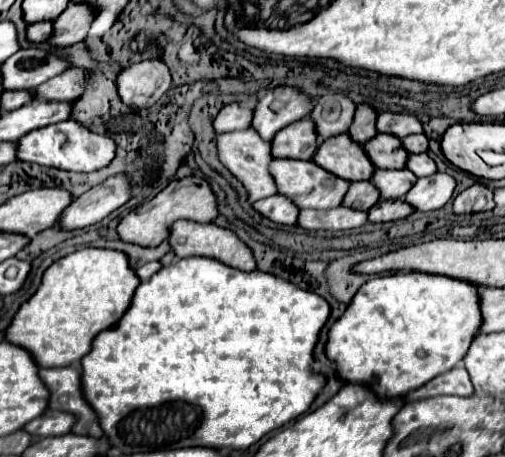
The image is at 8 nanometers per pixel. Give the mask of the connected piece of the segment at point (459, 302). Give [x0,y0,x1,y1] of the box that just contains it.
[325,273,479,399]

